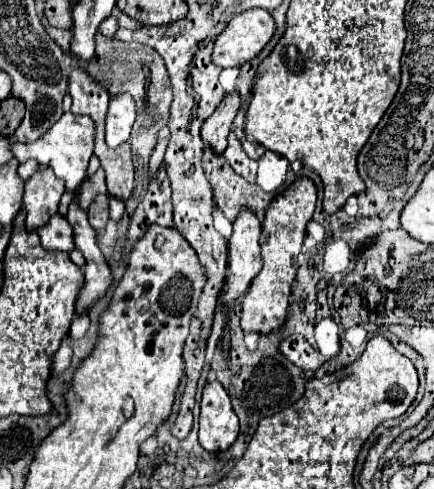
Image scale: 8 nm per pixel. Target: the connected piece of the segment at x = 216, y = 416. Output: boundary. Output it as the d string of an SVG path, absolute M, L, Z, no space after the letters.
M211 381L203 389L199 415L199 443L207 451L225 451L239 435L239 419L231 407L231 399L219 381Z

